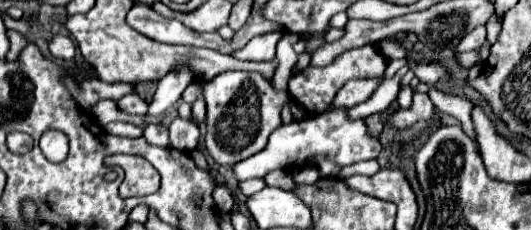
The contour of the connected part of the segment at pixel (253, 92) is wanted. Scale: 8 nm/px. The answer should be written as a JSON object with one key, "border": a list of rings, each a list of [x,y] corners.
{"border":[[[222,72],[222,76],[216,76],[204,84],[204,100],[208,108],[208,154],[214,158],[214,162],[232,166],[266,146],[270,132],[282,124],[280,110],[290,96],[288,92],[276,92],[266,78],[262,80],[258,72]]]}

